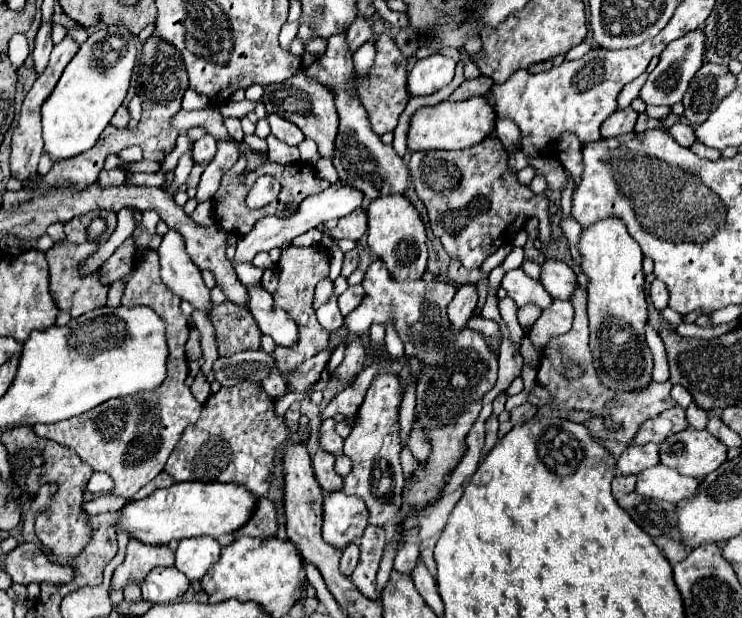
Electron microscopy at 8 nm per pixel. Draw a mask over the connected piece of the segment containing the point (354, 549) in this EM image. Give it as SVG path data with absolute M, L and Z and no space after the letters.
M348 544L342 550L342 558L340 558L340 572L344 576L352 576L352 570L358 564L358 546L356 544Z

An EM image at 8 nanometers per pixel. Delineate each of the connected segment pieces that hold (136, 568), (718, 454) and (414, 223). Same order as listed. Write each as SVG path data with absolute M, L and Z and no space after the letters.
M130 540L126 560L116 568L112 576L112 590L124 590L128 584L142 584L152 568L174 566L174 552L168 546L146 546Z
M686 428L660 444L660 462L684 476L702 480L726 460L726 446L708 430Z
M404 194L380 196L368 206L368 246L386 262L386 268L394 280L416 280L422 278L428 262L426 248L426 226L420 212Z

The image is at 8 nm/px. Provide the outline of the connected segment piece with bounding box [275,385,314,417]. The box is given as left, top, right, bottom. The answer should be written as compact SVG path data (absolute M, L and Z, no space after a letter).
M314 385L310 386L310 388L303 393L293 393L288 392L284 397L282 397L280 400L278 400L275 403L275 412L278 416L283 417L285 416L287 410L289 409L289 406L296 401L302 401L306 398L308 392L314 387Z

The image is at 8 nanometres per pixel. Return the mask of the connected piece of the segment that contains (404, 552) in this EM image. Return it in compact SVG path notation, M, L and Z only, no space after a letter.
M404 542L394 558L394 570L400 572L400 574L408 574L412 576L412 570L416 568L416 562L418 562L418 546L412 544L412 542Z

